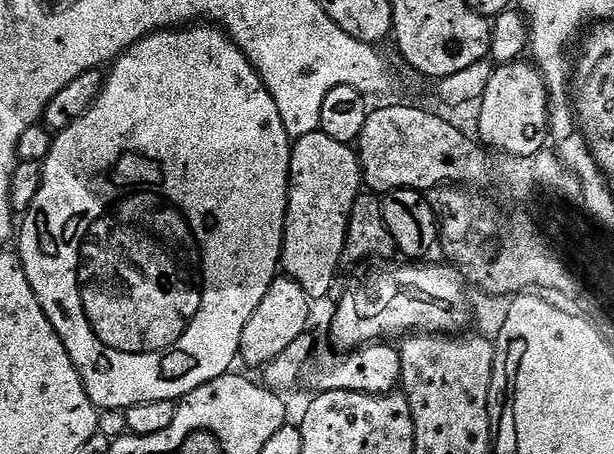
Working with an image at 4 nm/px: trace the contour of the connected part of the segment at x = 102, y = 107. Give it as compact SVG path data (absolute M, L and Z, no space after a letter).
M191 24L186 28L159 30L130 46L128 50L115 59L113 65L106 71L103 91L99 93L95 103L85 112L85 116L69 123L65 129L54 135L49 156L43 159L41 163L39 191L26 214L22 215L23 227L20 230L18 227L17 230L17 242L19 238L17 253L19 263L25 268L25 276L29 276L29 284L37 296L37 304L41 304L45 316L49 316L49 324L53 324L57 336L61 336L61 340L65 344L65 352L69 352L69 356L81 376L89 400L100 411L119 410L119 412L126 412L130 406L145 404L153 400L175 402L184 398L189 392L201 388L201 384L209 384L209 380L217 380L234 367L231 365L237 362L239 358L241 332L245 332L245 324L249 324L249 316L253 316L253 312L257 312L257 304L261 304L261 300L265 300L265 292L269 292L269 284L273 284L273 280L281 270L283 229L285 228L285 216L287 215L287 181L291 175L289 164L291 163L292 145L293 139L287 134L285 124L281 120L281 112L277 112L277 104L273 100L273 96L269 96L261 76L253 68L251 61L241 52L239 45L215 24Z

